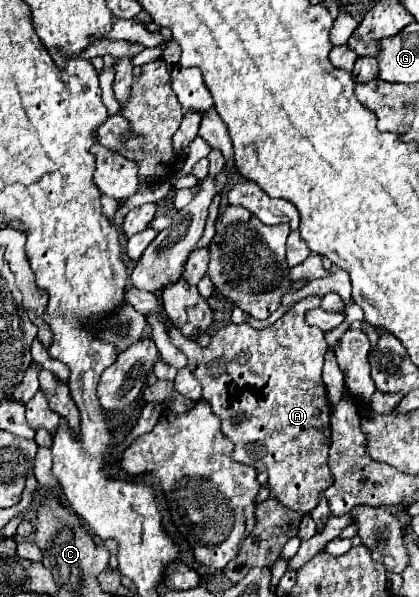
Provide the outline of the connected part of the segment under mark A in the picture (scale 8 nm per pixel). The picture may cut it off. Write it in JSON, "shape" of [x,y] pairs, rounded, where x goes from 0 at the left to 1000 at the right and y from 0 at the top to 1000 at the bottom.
{"shape":[[[308,484],[298,491],[298,504],[313,508],[327,521],[337,521],[346,531],[375,528],[389,538],[408,575],[446,595],[446,618],[470,631],[484,648],[480,668],[504,678],[504,688],[527,702],[532,729],[561,745],[556,772],[604,776],[613,789],[632,789],[642,796],[642,836],[661,836],[671,846],[723,863],[752,853],[761,826],[776,822],[795,806],[780,782],[780,755],[790,742],[790,678],[766,635],[780,575],[771,568],[771,554],[761,548],[733,544],[728,538],[728,524],[737,518],[757,518],[766,511],[766,501],[766,494],[737,494],[709,504],[671,534],[661,534],[632,551],[609,551],[594,541],[551,541],[542,548],[527,548],[504,564],[504,575],[494,581],[475,581],[470,571],[437,564],[418,548],[408,548],[408,538],[389,524],[384,504],[370,491],[332,484]]]}

